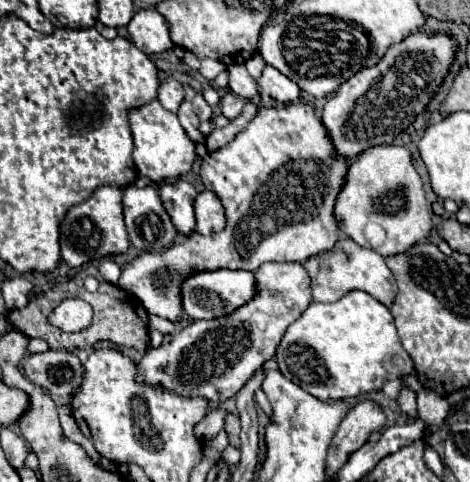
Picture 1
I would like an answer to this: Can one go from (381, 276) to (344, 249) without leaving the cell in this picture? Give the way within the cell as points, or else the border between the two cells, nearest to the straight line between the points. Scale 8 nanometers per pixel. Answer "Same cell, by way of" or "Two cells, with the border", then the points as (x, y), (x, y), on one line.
Same cell, by way of (367, 258)

